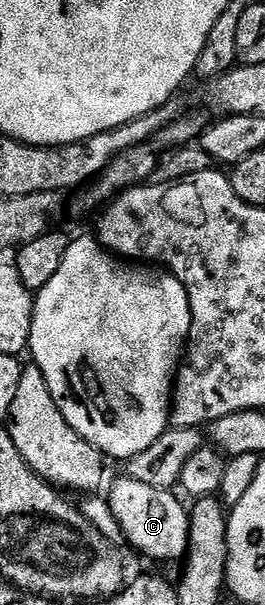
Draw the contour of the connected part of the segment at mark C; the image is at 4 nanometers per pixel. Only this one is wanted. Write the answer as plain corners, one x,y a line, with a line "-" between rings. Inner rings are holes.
125,475
119,477
108,492
108,500
116,523
120,523
123,538
154,561
181,562
190,552
190,515
187,506
178,502
179,494
134,481

